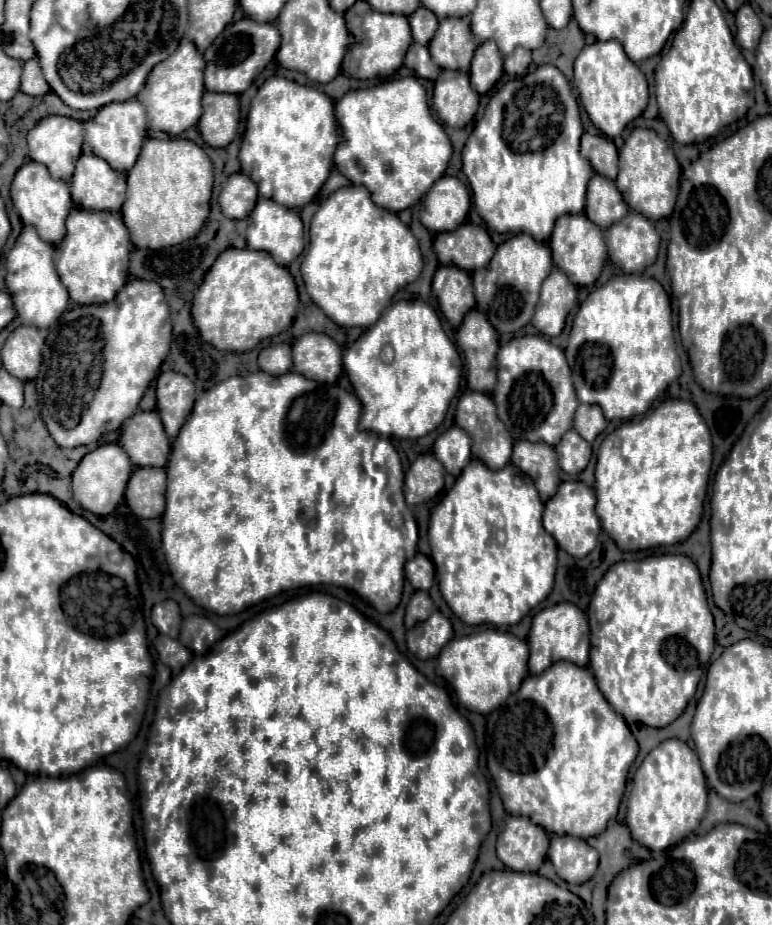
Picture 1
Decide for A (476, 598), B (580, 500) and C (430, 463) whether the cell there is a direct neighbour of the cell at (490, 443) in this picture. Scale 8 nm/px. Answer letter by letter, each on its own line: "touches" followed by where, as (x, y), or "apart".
A: touches (488, 465)
B: apart
C: apart

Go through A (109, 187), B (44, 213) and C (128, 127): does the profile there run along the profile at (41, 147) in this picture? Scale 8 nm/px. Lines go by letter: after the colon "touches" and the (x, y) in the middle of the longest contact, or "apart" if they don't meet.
A: touches (75, 165)
B: touches (48, 170)
C: touches (82, 133)

